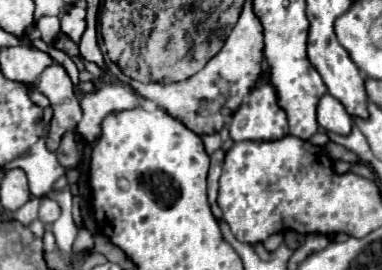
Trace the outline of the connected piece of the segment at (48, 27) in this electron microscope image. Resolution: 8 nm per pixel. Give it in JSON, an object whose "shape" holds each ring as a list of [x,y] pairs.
{"shape":[[[40,17],[36,21],[36,29],[40,31],[42,39],[52,45],[54,39],[60,35],[60,19],[58,17]]]}

